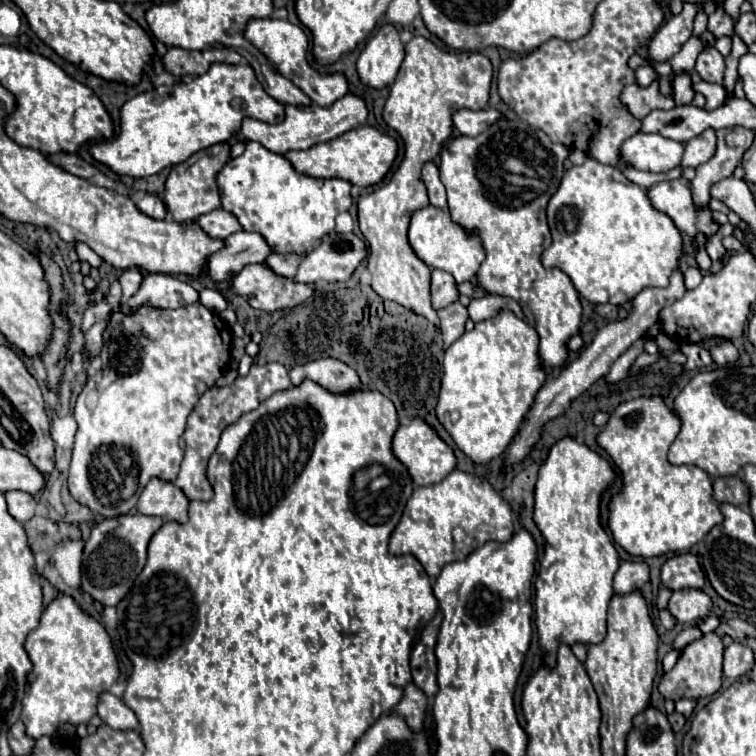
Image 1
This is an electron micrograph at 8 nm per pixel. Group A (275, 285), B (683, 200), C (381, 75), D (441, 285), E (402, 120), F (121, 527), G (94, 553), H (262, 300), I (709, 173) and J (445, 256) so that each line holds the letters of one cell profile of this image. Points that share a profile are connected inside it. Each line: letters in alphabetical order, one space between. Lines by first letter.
A H
B
C
D
E
F G
I
J

